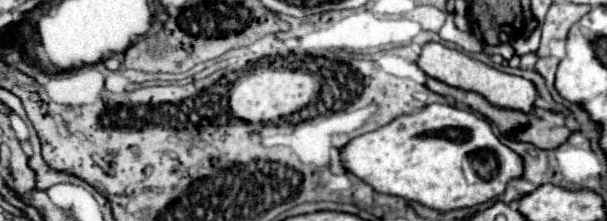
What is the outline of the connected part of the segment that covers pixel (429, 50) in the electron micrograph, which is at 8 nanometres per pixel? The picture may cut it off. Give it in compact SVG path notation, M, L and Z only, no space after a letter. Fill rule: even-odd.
M425 43L417 63L419 63L419 67L427 75L431 75L431 77L435 77L435 79L439 79L439 81L443 81L443 83L447 83L451 87L459 87L459 89L481 93L495 107L517 109L517 111L533 111L533 103L537 99L537 89L535 89L533 81L529 81L525 77L519 77L519 75L503 73L499 69L493 69L493 67L489 67L489 65L485 65L485 63L469 57L463 51L445 47L441 43Z

